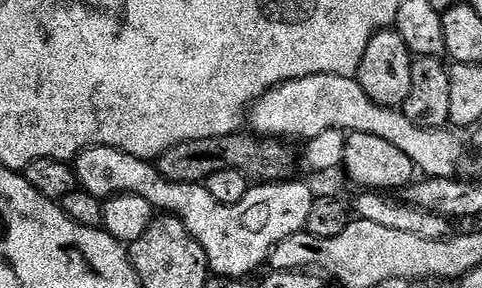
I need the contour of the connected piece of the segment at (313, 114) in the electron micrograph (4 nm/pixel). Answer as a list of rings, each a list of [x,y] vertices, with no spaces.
[[[317,74],[280,84],[250,107],[248,126],[255,135],[269,140],[309,140],[329,130],[380,136],[380,140],[388,140],[388,144],[400,148],[400,152],[412,160],[415,171],[428,178],[458,178],[466,166],[466,150],[461,140],[449,134],[454,132],[446,128],[425,130],[414,126],[401,109],[384,108],[373,102],[357,77]]]

